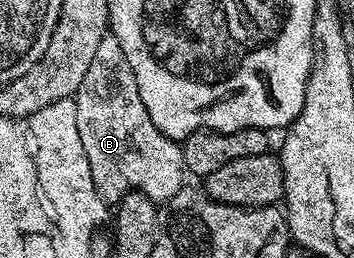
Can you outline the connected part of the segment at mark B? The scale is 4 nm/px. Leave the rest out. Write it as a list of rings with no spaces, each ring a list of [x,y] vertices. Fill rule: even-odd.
[[[107,34],[100,38],[100,46],[96,46],[96,54],[88,65],[88,74],[84,74],[84,82],[80,82],[73,101],[76,106],[76,130],[80,130],[80,143],[84,146],[88,166],[92,170],[94,189],[102,195],[103,200],[117,202],[129,192],[136,191],[144,193],[155,205],[161,206],[187,183],[182,145],[165,136],[156,122],[152,122],[148,110],[144,110],[144,98],[140,98],[136,74],[132,74],[132,66],[128,66],[128,58],[124,58],[124,50],[120,50],[120,42],[114,35]]]

